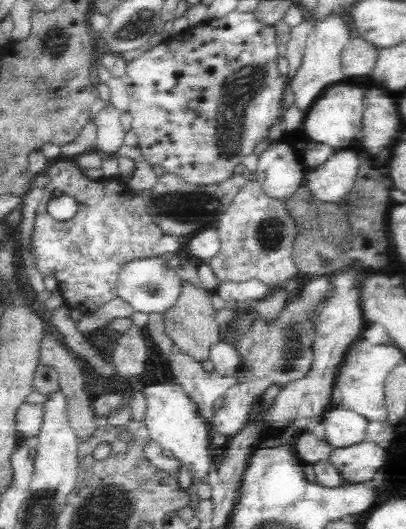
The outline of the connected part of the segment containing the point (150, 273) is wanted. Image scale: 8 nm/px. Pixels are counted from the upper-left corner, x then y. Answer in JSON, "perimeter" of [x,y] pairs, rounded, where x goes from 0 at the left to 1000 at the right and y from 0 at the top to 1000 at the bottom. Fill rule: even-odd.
{"perimeter":[[[379,484],[303,499],[288,526],[288,563],[315,571],[325,588],[357,592],[360,595],[374,590],[401,594],[414,582],[424,582],[433,563],[443,560],[448,529],[436,520],[431,507],[419,505],[409,493],[394,484]]]}

